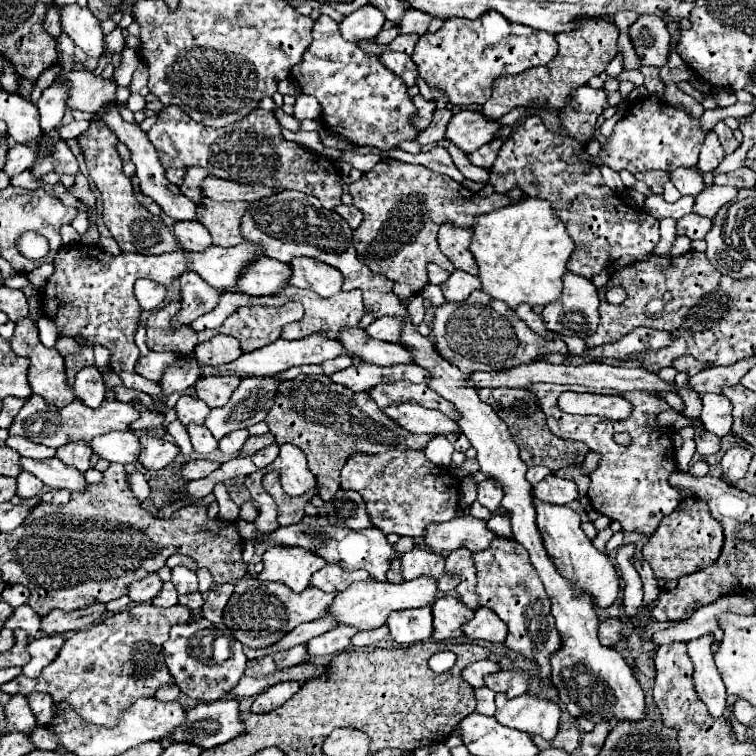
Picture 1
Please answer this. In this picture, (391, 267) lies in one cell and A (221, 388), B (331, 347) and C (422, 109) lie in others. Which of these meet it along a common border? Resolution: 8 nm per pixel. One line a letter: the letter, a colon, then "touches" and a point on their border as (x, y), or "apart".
A: apart
B: apart
C: apart

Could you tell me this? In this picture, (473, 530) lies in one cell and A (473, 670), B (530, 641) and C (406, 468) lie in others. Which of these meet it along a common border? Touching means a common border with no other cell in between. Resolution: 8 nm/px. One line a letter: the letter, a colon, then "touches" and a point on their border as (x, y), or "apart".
A: apart
B: touches (485, 548)
C: touches (437, 522)

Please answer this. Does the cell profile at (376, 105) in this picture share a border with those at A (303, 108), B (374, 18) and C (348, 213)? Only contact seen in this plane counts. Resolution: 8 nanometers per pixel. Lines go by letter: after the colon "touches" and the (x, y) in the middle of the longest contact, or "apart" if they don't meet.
A: touches (317, 101)
B: touches (343, 36)
C: apart

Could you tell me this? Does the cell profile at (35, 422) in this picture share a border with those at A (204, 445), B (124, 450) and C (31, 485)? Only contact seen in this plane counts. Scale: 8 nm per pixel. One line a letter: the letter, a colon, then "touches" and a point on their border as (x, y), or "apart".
A: apart
B: touches (109, 432)
C: apart

